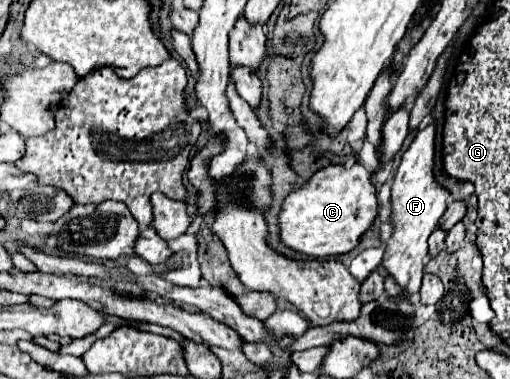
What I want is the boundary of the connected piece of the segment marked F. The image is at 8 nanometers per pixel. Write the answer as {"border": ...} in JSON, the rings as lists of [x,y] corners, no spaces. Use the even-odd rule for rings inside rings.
{"border":[[[434,124],[426,126],[426,130],[418,132],[410,148],[404,152],[398,172],[392,182],[392,196],[390,196],[390,224],[392,234],[384,246],[382,266],[400,286],[402,294],[412,296],[420,290],[424,262],[428,260],[428,236],[436,230],[440,216],[448,206],[448,190],[436,184],[434,174]]]}

